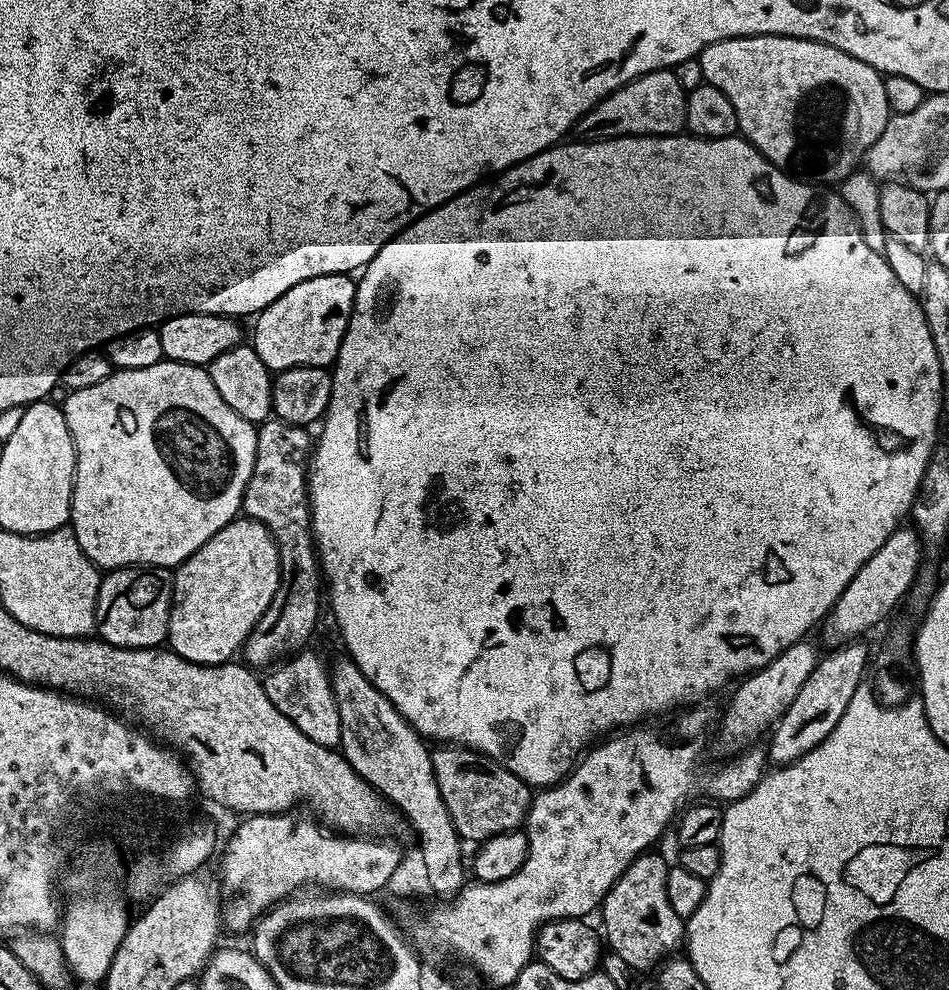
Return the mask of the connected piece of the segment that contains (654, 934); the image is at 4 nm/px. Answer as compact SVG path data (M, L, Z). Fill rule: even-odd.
M649 850L622 873L604 899L603 935L607 947L621 958L626 958L626 962L634 970L655 969L661 961L671 957L675 953L672 951L679 944L681 947L685 939L685 921L674 914L674 906L670 906L670 898L666 898L666 874L669 867L669 861L664 861L656 850Z

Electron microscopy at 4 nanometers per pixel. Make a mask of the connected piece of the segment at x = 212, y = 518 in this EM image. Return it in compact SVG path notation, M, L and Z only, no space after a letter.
M162 359L154 366L145 366L143 370L113 370L110 378L97 382L94 386L86 386L86 390L74 390L62 406L66 426L72 435L76 447L76 481L72 491L72 518L70 527L78 538L78 546L88 555L93 564L101 570L127 568L129 566L155 566L157 568L175 569L194 550L198 550L222 526L241 515L244 502L244 491L250 482L250 474L256 461L256 430L242 414L234 414L230 406L226 406L222 394L210 382L207 367L198 364L183 364L173 360Z

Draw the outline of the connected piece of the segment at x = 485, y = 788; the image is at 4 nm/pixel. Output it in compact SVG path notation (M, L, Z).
M441 743L431 749L431 758L438 790L453 820L453 828L462 841L483 842L503 832L515 832L527 821L534 795L533 789L522 778L510 774L510 770L506 770L503 764L491 760L489 756L481 756L470 748L462 748L459 744Z

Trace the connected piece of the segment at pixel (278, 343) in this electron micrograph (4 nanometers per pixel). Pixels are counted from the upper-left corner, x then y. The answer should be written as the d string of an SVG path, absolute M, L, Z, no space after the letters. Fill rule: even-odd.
M343 272L306 278L306 282L290 286L282 298L261 310L255 317L256 329L250 343L269 372L285 372L298 366L328 368L336 363L356 301L357 281L352 279L351 275Z

